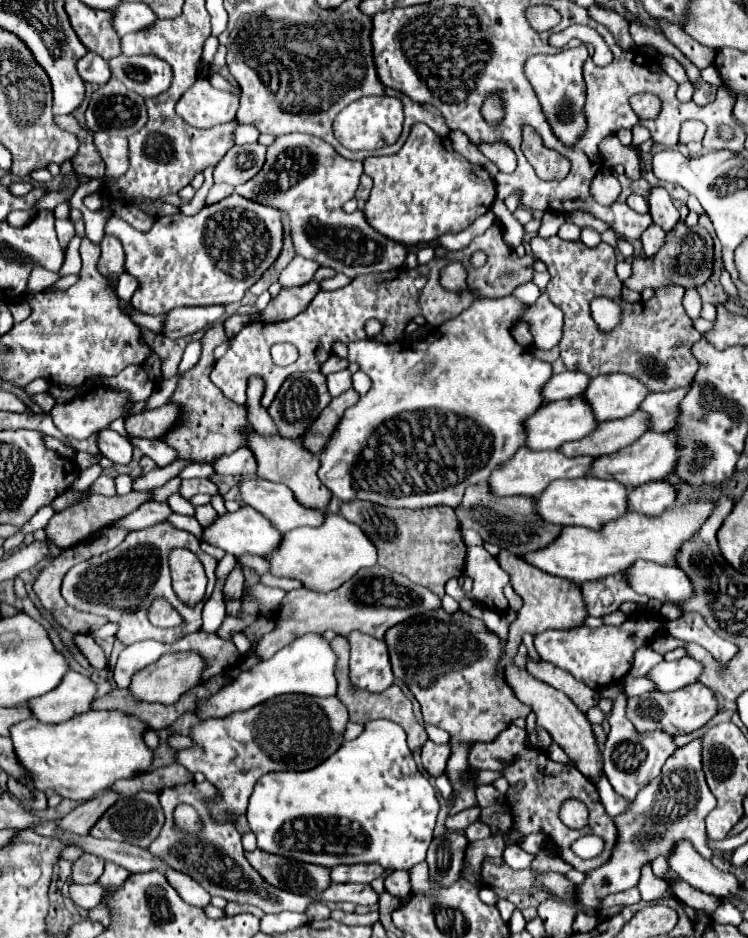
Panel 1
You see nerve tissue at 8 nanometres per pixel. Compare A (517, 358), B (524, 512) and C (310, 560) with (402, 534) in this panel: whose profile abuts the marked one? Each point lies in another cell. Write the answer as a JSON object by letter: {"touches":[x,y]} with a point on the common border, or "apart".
{"A":{"touches":[396,507]},"B":{"touches":[457,519]},"C":{"touches":[364,532]}}

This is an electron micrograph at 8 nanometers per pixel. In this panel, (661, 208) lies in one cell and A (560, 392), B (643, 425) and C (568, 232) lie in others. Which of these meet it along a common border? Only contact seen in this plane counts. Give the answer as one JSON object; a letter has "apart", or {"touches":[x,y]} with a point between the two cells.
{"A":"apart","B":"apart","C":"apart"}

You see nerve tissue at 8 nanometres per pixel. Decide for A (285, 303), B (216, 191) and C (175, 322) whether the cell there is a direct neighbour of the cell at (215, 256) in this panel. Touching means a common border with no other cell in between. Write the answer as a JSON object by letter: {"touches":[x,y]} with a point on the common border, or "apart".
{"A":"apart","B":{"touches":[220,199]},"C":{"touches":[196,305]}}

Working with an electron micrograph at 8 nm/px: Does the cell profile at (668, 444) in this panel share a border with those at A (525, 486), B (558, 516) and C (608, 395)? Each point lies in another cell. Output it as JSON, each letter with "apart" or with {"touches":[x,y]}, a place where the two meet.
{"A":{"touches":[591,466]},"B":{"touches":[610,478]},"C":"apart"}

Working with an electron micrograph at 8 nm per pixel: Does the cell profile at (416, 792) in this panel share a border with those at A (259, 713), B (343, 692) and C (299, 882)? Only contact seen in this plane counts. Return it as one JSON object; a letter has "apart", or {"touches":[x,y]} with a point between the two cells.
{"A":{"touches":[289,770]},"B":{"touches":[395,723]},"C":{"touches":[294,859]}}

